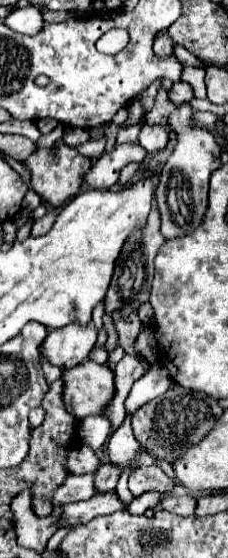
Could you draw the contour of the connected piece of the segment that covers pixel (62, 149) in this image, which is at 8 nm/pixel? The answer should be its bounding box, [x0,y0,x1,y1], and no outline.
[23,145,91,207]

